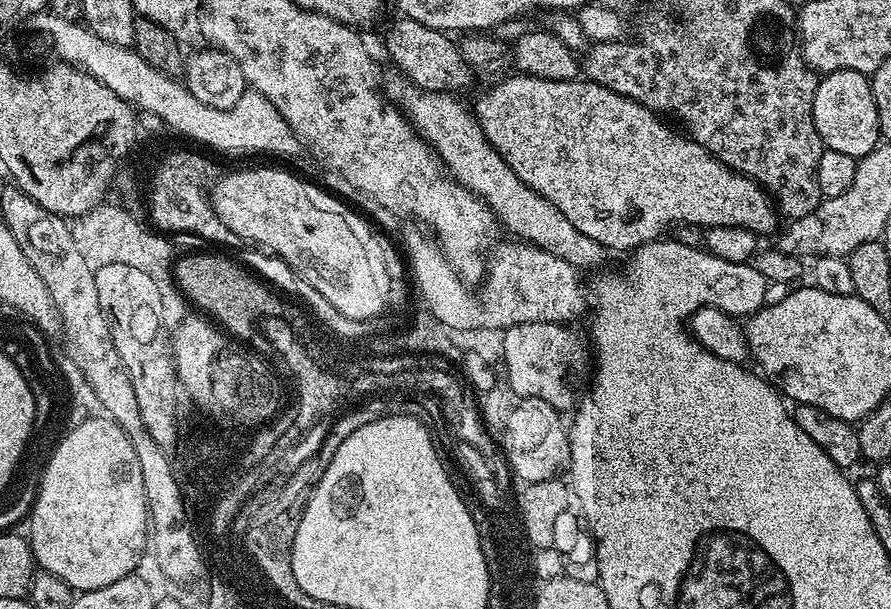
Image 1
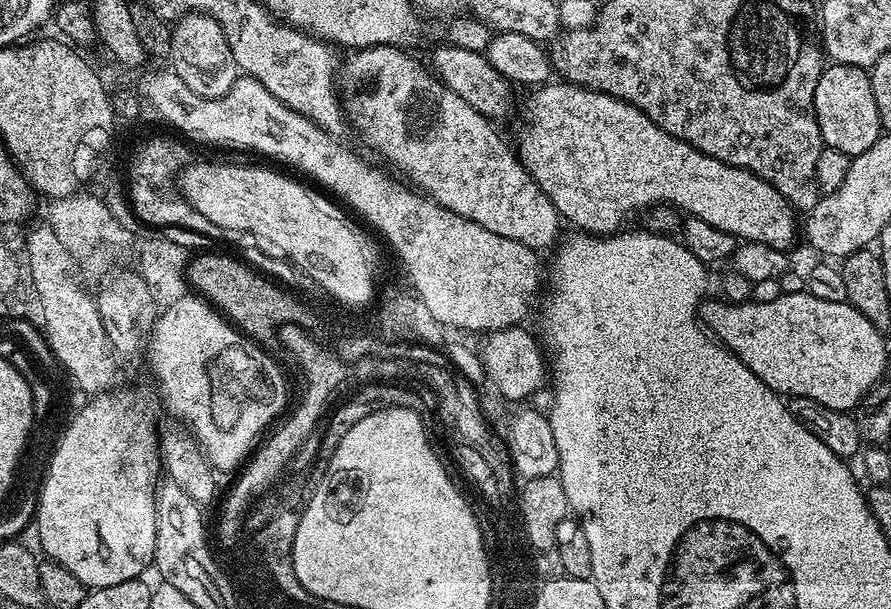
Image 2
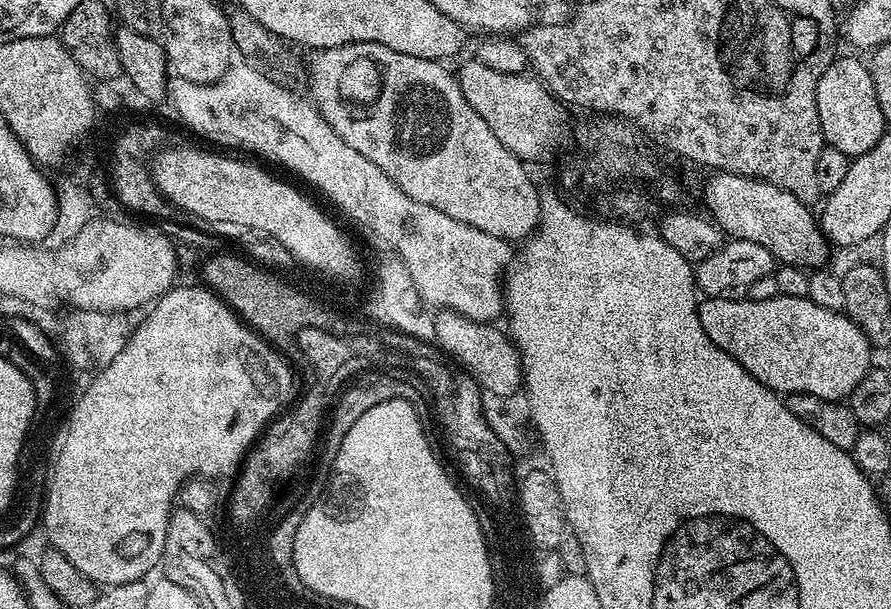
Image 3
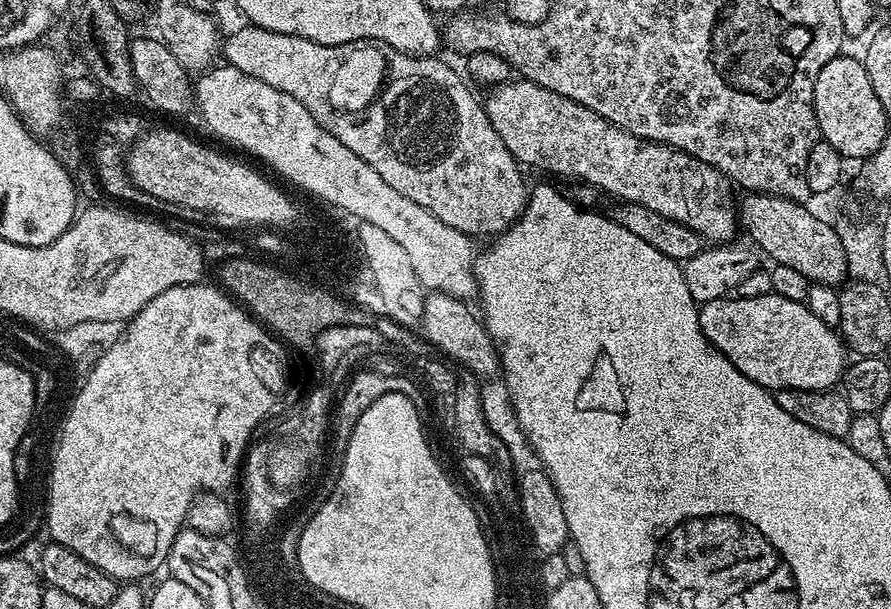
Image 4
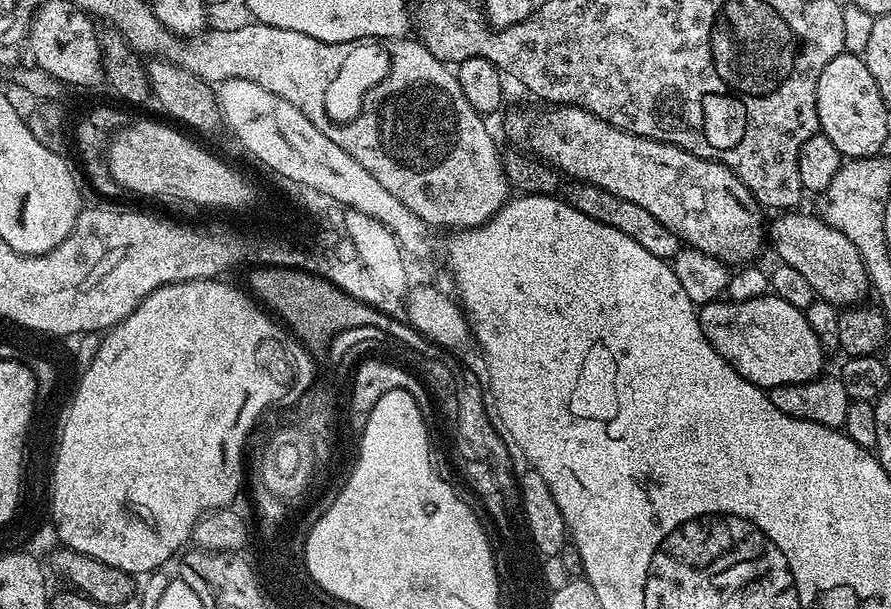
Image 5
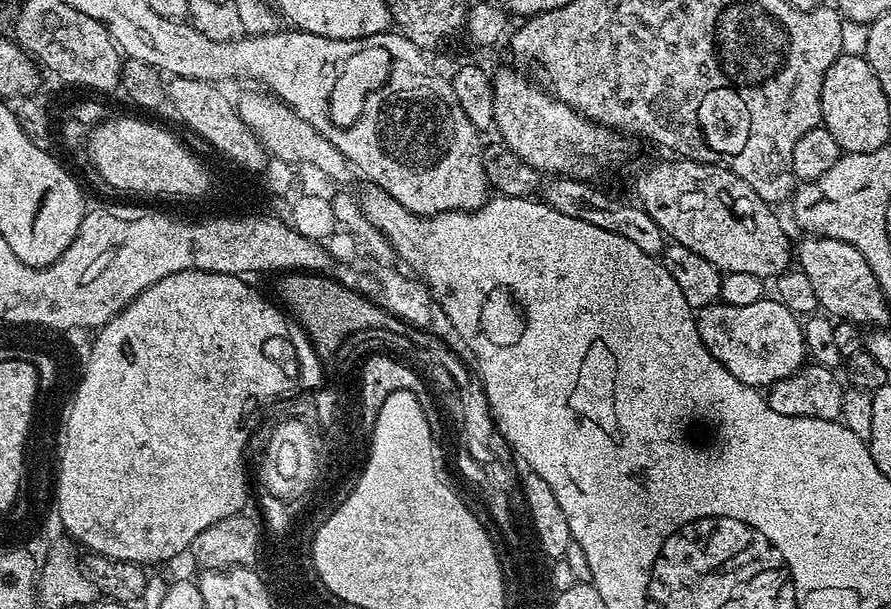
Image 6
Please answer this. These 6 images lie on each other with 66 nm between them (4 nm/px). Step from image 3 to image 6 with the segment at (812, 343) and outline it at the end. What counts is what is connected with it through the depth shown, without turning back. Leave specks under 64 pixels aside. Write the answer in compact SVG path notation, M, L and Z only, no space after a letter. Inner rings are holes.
M765 298L751 306L707 304L695 313L695 318L706 350L710 350L738 382L746 382L746 386L767 389L774 382L793 376L806 363L808 347L804 345L801 321L776 298Z

